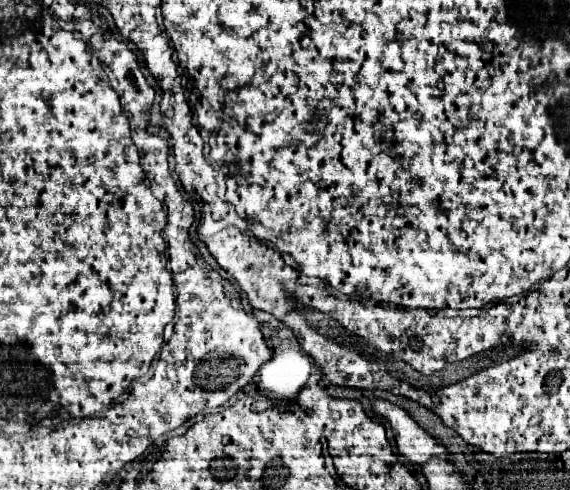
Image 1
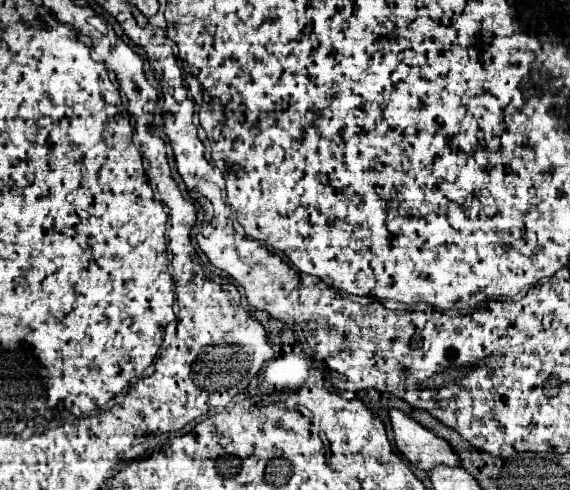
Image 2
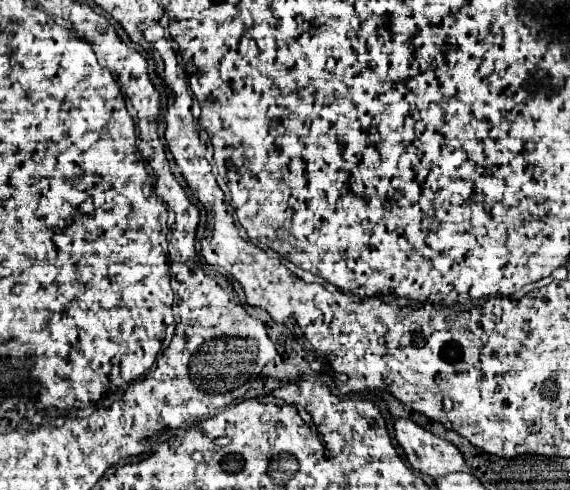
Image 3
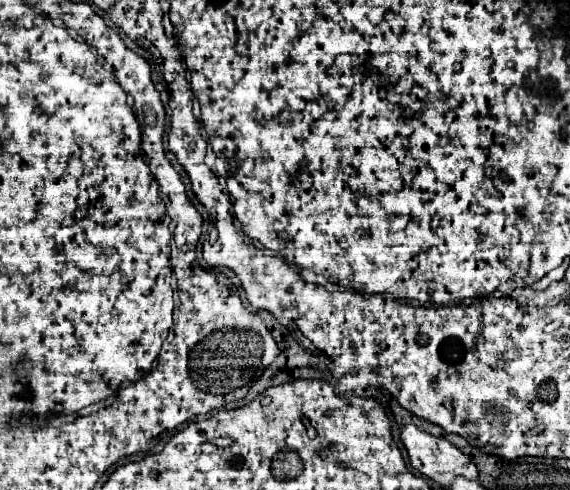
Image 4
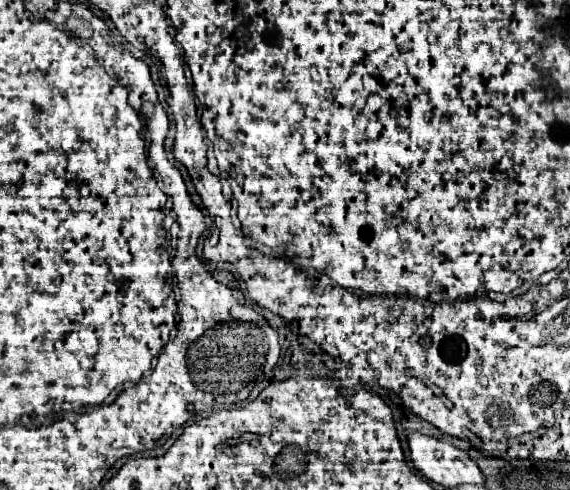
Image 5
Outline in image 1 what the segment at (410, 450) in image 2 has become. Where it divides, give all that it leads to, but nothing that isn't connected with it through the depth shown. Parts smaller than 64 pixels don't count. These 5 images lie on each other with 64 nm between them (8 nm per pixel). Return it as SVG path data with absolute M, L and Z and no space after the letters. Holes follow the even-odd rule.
M378 398L378 400L372 402L372 410L374 410L376 416L380 416L380 418L384 418L384 420L388 420L392 424L398 452L406 460L410 460L414 464L422 464L432 456L446 458L446 448L442 444L438 444L430 434L426 434L406 414L406 410L402 410L400 406Z

